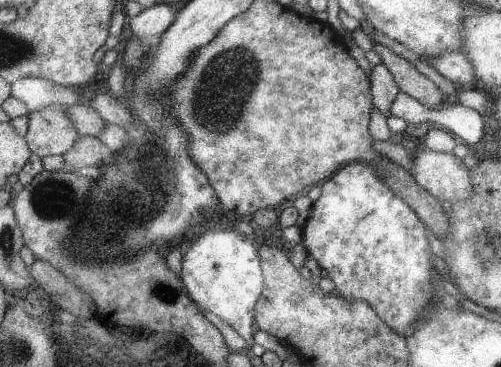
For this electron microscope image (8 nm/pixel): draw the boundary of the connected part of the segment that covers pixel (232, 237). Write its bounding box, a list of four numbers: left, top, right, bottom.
[180,227,263,349]

